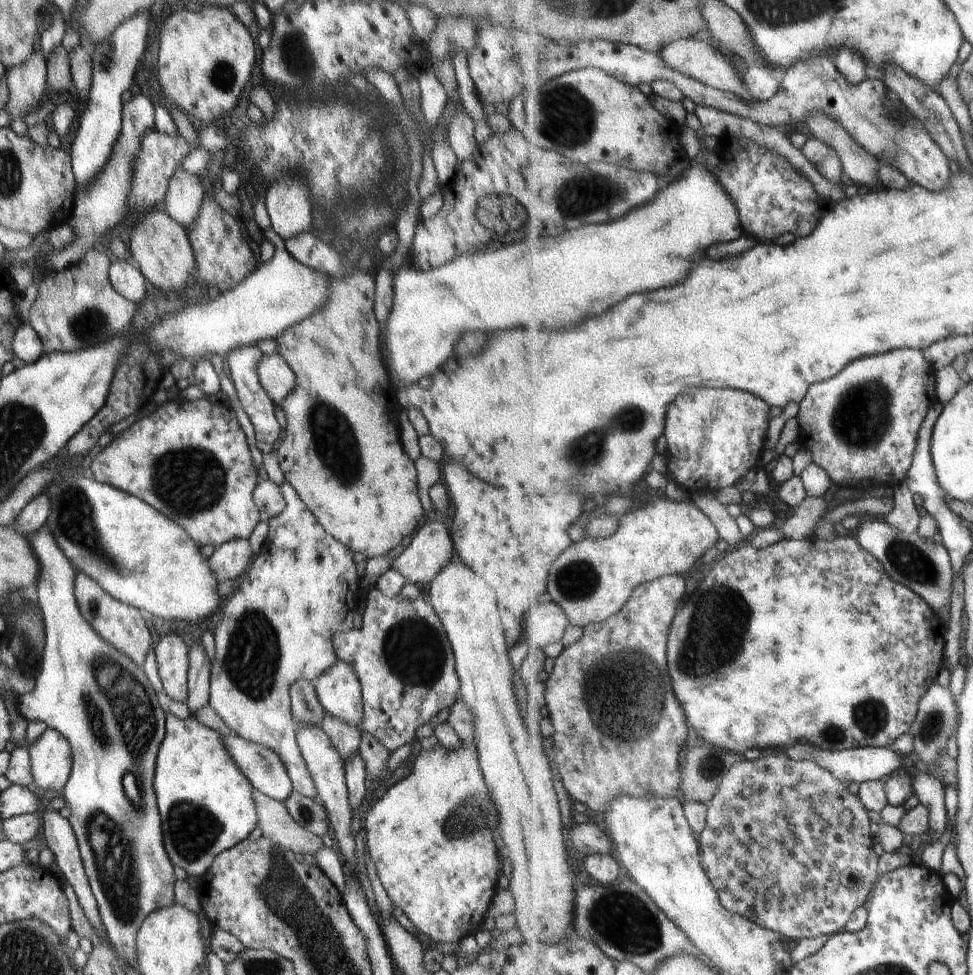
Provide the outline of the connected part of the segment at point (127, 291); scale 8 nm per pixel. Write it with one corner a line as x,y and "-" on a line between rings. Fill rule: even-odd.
116,260
109,266
109,281
130,302
140,303
148,294
148,280
127,261

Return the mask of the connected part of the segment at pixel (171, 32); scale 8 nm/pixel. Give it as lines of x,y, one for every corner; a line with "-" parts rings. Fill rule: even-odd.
204,4
199,7
187,5
175,19
167,19
158,46
158,66
154,64
157,86
186,114
205,124
214,123
234,110
240,98
245,97
251,82
250,72
256,62
256,46
250,27
244,25
230,7

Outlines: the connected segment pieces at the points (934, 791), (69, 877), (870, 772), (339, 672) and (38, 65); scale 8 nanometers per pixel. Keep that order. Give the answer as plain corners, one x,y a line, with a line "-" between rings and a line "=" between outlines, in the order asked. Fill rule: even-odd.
923,767
920,771
914,771
913,788
916,789
916,795
921,804
930,809
930,826
940,835
946,832
948,824
949,810
947,807
947,785
928,773
=
35,790
35,794
38,796
38,800
40,800
40,811
38,813
41,817
42,836
46,839
46,849
52,851
54,860
56,861
58,868
60,868
62,876
66,878
66,882
70,884
72,890
76,893
78,902
80,903
84,914
91,920
96,932
109,944
109,939
107,938
107,934
105,933
99,915
96,899
92,894
91,886
89,885
83,867
77,838
75,837
71,824
69,823
69,820
62,817
58,811
48,807
50,801
42,800
41,797
44,794
44,791
=
798,743
793,747
782,749
791,757
799,760
815,760
822,768
833,772
842,782
868,782
868,780
885,780
894,774
898,774
905,764
913,764
916,760
912,756
904,756
902,753
895,751
892,747
858,747
846,749
843,751
827,751
814,744
=
338,659
313,683
325,712
358,728
362,720
363,704
361,684
352,668
=
41,50
34,51
25,63
7,69
5,76
9,88
9,101
7,102
6,109
11,112
13,119
22,119
24,115
28,115
29,113
27,110
32,108
38,101
48,94
46,88
46,86
48,86
47,60

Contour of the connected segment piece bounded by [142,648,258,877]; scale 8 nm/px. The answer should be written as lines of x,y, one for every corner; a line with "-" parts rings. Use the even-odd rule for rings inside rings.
154,649
148,650
142,669
166,710
165,737
157,754
153,780
164,846
173,866
202,877
214,858
246,840
256,828
253,786
226,750
223,734
204,726
194,716
179,719
170,713
171,700
164,692

